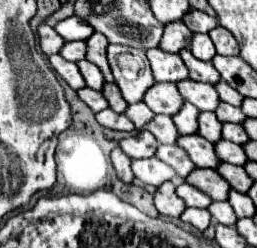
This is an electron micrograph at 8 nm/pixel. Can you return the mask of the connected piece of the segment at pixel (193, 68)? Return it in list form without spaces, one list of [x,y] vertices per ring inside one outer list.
[[[182,49],[178,55],[180,55],[182,61],[186,63],[188,73],[190,73],[190,79],[206,81],[206,83],[214,83],[214,81],[220,79],[220,75],[216,73],[216,69],[214,69],[212,63],[202,63],[200,59],[194,59],[188,49]]]

